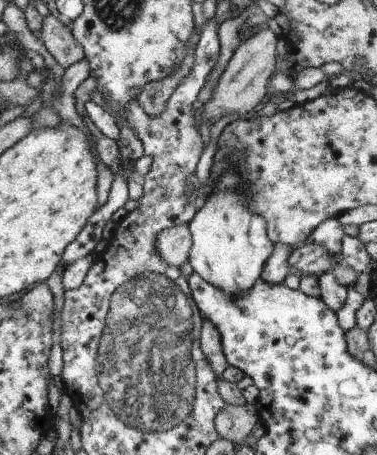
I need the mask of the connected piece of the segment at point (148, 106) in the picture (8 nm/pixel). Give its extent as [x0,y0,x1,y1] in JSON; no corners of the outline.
[135,48,194,117]

